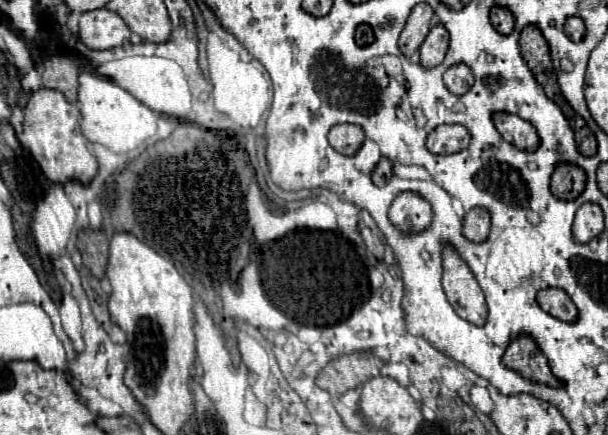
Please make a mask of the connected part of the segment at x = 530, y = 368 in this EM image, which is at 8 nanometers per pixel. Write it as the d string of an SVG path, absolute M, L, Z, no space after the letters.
M521 335L509 343L503 355L503 365L507 369L517 371L521 377L529 381L559 387L559 379L551 373L545 355L539 351L537 343L527 335Z

